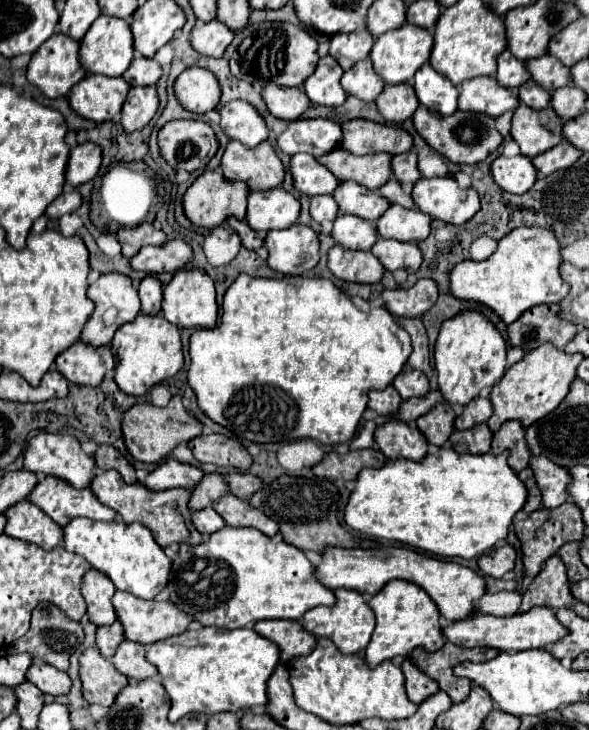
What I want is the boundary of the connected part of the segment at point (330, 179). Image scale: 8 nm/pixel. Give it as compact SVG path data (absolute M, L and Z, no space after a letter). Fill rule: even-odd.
M297 153L291 157L291 173L295 189L309 197L331 195L339 185L337 177L331 175L325 165L321 165L315 157L307 153Z

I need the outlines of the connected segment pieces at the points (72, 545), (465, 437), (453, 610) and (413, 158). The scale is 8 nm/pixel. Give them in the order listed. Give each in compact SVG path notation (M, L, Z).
M79 517L63 527L63 547L85 557L93 569L105 573L113 581L115 589L133 593L141 599L153 599L169 581L171 559L155 543L151 531L139 523L101 523Z
M485 423L475 425L473 429L467 429L467 431L453 431L453 435L449 437L453 451L473 453L473 455L489 453L491 439L493 439L493 433Z
M327 547L321 553L321 563L315 565L317 581L329 589L353 589L363 595L377 595L389 581L403 579L415 583L435 601L439 615L447 621L459 621L475 613L473 601L485 593L485 581L479 573L471 571L453 561L423 555L405 547L385 547L385 549L341 549Z
M407 151L407 153L395 155L391 163L393 163L393 177L399 183L411 185L411 183L417 183L421 179L419 167L417 167L417 155L415 153Z

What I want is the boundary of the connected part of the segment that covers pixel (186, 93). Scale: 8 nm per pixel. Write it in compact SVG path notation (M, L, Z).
M201 67L185 69L175 81L175 93L181 105L193 113L207 113L219 105L219 79Z

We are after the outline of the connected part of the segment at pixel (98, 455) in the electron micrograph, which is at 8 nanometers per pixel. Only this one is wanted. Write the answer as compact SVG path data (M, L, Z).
M99 445L97 451L95 451L95 455L93 455L93 459L95 459L99 471L115 469L125 479L125 483L137 483L133 465L113 445Z

